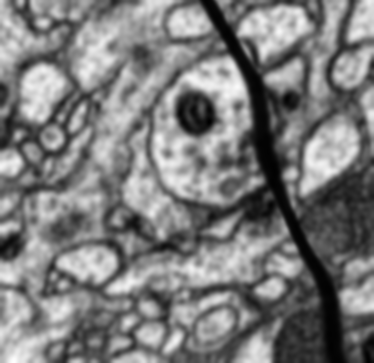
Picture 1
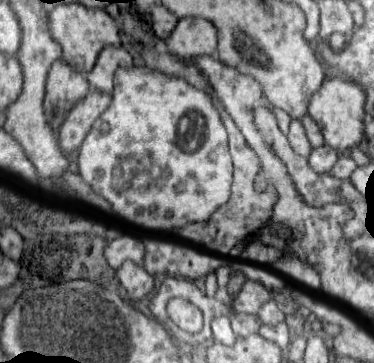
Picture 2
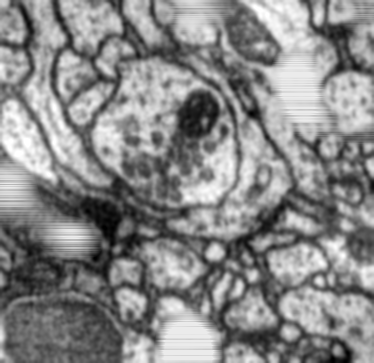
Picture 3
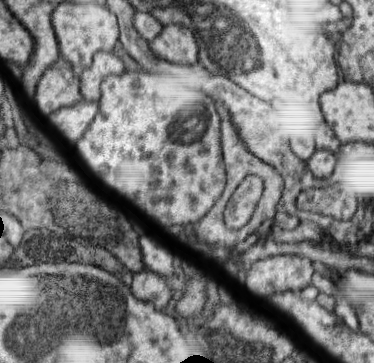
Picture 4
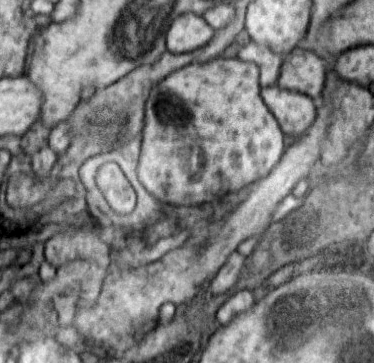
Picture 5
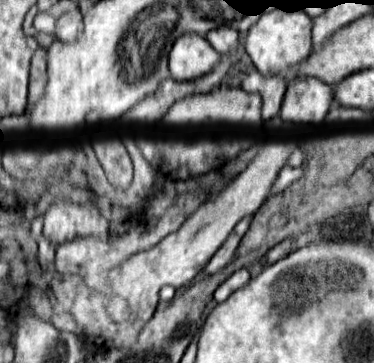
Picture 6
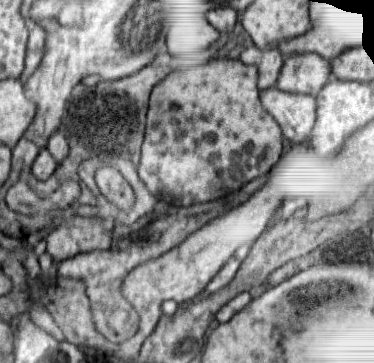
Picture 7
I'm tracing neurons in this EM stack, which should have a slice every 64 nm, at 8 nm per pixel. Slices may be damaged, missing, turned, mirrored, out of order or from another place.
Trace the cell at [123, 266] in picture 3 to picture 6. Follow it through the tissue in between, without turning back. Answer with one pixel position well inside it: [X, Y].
[222, 258]

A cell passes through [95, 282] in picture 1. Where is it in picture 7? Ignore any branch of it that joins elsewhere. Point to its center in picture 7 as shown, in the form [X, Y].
[74, 236]

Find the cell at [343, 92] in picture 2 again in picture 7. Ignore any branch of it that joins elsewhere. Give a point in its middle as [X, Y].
[1, 114]

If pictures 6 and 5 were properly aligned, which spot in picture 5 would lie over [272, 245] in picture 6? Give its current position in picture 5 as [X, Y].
[274, 268]

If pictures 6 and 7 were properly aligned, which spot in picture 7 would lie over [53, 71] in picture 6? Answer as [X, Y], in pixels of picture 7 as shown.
[51, 46]

